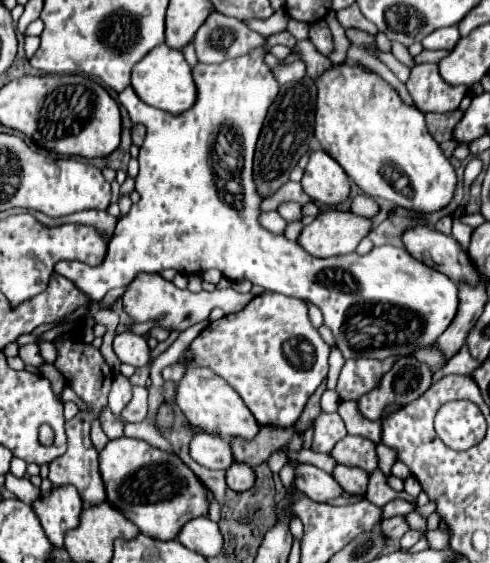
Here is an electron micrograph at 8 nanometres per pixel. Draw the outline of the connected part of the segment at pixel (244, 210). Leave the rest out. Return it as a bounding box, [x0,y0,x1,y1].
[56,46,458,360]

